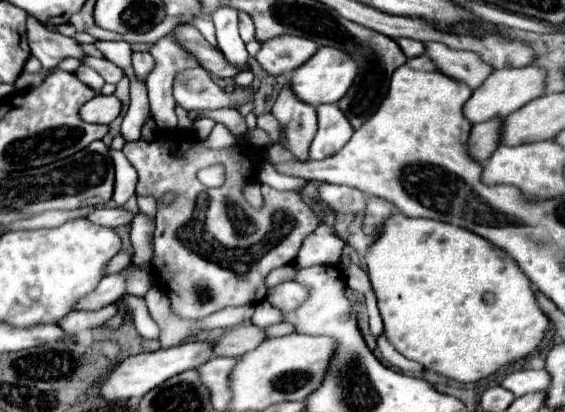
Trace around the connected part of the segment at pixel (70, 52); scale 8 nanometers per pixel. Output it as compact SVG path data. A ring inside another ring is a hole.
M33 17L27 19L27 37L31 55L41 61L43 69L53 69L67 57L75 57L79 61L87 59L87 53L77 39L53 33Z

